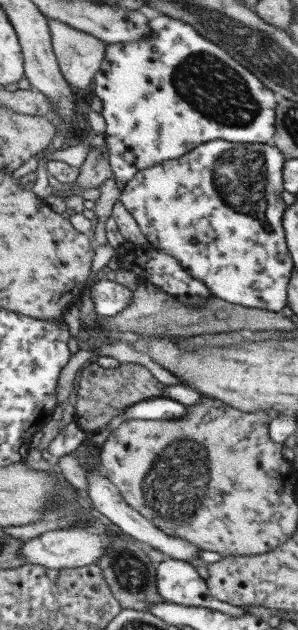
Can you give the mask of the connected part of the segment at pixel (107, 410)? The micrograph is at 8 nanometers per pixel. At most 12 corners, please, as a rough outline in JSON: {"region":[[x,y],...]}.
{"region":[[91,360],[74,424],[93,434],[139,401],[164,397],[141,364]]}

